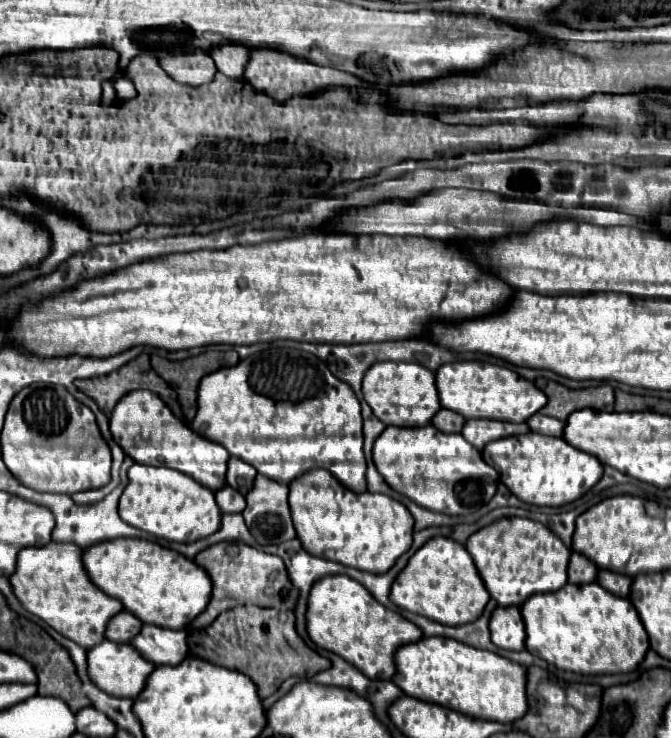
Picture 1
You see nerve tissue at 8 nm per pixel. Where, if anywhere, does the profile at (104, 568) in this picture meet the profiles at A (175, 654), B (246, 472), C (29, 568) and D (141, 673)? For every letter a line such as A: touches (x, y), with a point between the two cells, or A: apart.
A: touches (164, 626)
B: apart
C: touches (97, 585)
D: apart

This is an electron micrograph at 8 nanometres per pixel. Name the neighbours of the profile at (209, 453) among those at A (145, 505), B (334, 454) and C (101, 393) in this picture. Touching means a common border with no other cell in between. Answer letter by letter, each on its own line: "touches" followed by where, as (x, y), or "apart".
A: touches (180, 471)
B: touches (209, 439)
C: touches (156, 395)

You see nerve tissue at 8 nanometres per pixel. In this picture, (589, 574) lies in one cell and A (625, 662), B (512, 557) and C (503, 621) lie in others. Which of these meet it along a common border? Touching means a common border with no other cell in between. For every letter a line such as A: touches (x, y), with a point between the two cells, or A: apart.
A: touches (581, 583)
B: touches (567, 566)
C: apart

